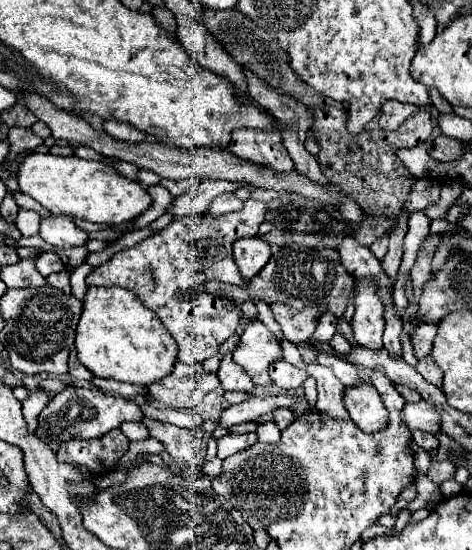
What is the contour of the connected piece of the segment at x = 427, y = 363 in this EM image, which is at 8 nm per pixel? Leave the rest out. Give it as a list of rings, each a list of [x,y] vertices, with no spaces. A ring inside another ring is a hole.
[[[433,357],[421,359],[419,365],[417,365],[417,371],[423,375],[425,381],[429,381],[429,383],[433,383],[433,385],[437,385],[437,387],[441,385],[441,369],[435,365]]]

